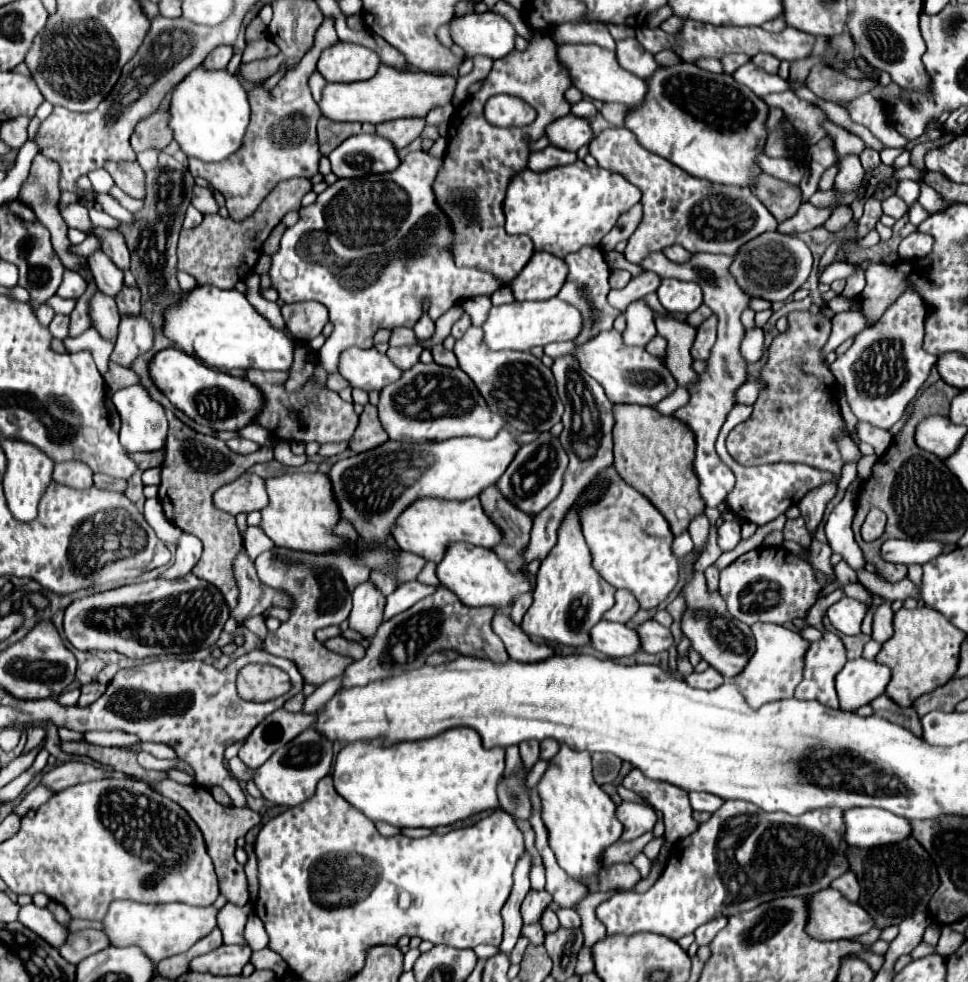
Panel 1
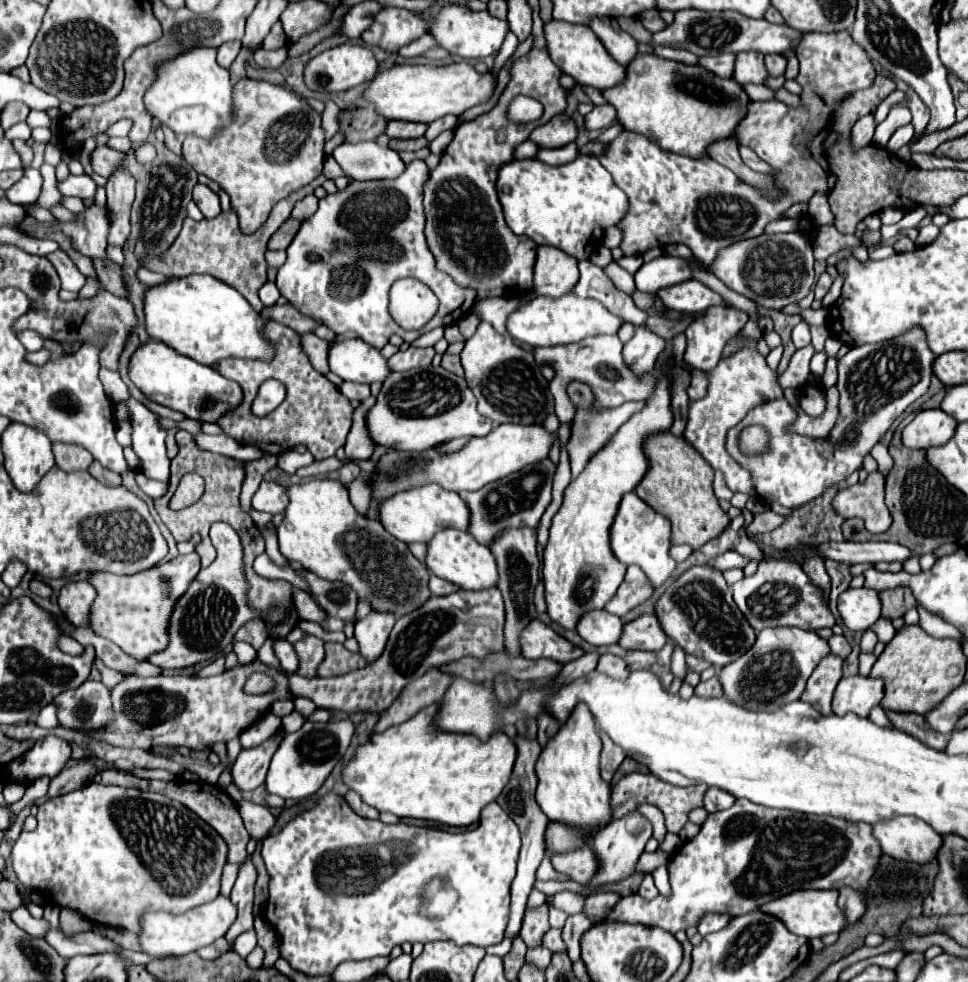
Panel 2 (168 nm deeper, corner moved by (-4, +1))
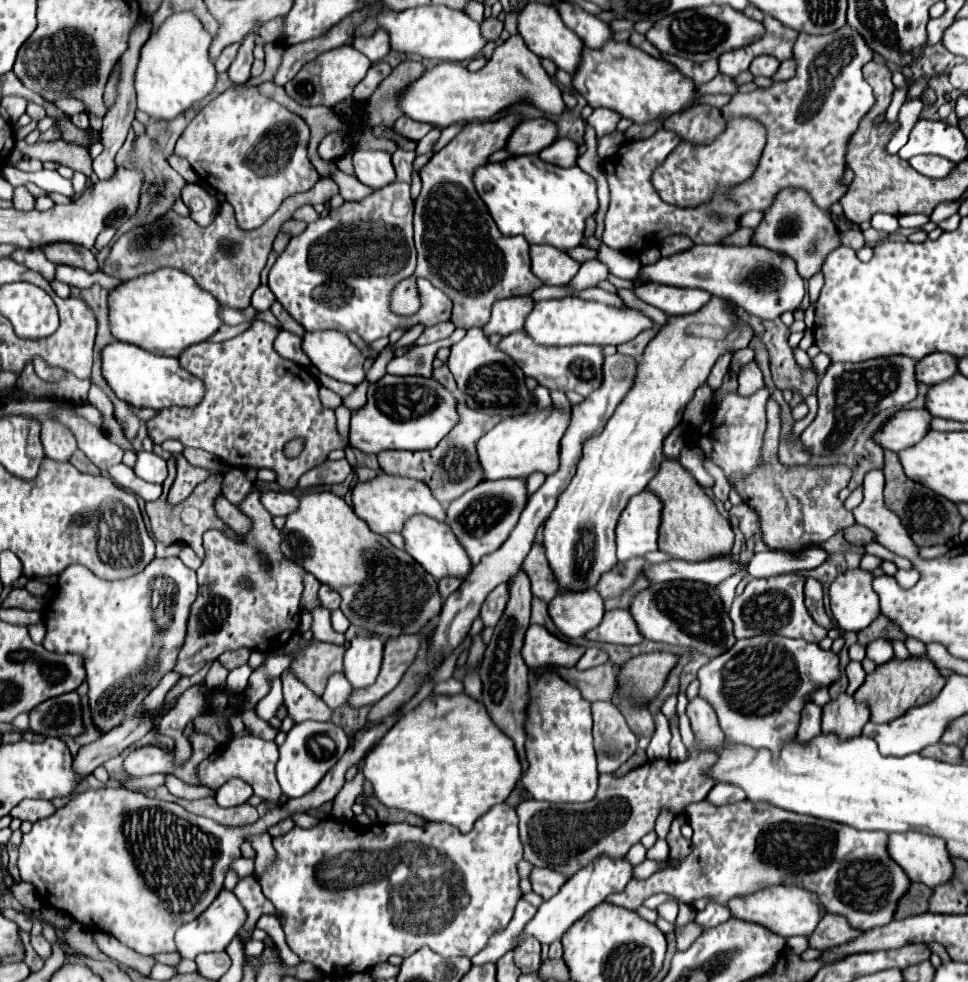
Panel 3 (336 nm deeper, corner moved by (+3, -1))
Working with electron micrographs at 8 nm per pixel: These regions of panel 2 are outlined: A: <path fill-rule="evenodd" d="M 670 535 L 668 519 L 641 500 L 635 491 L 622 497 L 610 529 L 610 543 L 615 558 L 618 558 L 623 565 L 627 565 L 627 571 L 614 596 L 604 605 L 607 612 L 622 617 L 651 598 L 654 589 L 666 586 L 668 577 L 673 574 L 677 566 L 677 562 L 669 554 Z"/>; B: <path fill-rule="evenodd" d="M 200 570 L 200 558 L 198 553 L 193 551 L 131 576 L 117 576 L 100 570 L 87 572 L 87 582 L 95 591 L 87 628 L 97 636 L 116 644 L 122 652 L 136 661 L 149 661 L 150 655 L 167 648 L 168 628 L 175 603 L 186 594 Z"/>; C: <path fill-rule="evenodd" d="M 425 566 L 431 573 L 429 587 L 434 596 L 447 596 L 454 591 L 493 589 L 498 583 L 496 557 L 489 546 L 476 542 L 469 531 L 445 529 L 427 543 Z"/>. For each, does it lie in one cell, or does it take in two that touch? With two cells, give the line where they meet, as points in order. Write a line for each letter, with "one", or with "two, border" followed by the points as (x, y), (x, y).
A: two, border (627, 567), (635, 564), (655, 588)
B: one
C: two, border (431, 575), (434, 574), (441, 579), (451, 581), (460, 588)

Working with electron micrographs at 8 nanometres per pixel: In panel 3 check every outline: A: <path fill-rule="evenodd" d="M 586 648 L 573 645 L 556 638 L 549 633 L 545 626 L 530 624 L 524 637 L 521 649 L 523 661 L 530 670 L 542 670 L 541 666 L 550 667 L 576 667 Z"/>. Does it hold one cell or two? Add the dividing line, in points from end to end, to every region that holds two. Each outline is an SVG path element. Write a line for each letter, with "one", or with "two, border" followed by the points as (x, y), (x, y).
A: one

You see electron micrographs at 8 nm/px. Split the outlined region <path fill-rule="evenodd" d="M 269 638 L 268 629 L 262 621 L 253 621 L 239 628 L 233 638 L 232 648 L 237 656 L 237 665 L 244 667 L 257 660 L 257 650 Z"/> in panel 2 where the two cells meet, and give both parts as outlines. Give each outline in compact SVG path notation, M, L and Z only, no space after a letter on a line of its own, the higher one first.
M253 621L246 624L243 628L238 629L232 644L246 642L257 651L264 645L266 638L269 638L266 625L262 621Z
M246 642L232 644L233 651L237 656L237 665L244 667L257 660L257 651Z

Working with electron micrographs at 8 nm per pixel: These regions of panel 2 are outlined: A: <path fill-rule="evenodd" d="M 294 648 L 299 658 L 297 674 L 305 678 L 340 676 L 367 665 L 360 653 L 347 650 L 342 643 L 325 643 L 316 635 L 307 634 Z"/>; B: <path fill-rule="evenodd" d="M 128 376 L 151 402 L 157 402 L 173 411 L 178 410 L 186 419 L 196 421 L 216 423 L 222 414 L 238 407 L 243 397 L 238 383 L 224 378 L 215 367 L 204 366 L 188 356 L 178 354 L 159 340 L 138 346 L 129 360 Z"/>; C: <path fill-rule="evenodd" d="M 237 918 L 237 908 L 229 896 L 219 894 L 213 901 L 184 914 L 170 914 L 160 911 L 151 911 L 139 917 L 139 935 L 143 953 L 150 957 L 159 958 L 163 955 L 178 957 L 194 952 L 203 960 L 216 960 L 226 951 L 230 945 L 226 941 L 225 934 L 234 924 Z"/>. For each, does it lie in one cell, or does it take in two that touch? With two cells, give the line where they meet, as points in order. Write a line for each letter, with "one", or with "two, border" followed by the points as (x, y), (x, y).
A: two, border (325, 643), (323, 657), (316, 668), (317, 676)
B: one
C: two, border (224, 937), (218, 937), (207, 945), (202, 946), (197, 952)

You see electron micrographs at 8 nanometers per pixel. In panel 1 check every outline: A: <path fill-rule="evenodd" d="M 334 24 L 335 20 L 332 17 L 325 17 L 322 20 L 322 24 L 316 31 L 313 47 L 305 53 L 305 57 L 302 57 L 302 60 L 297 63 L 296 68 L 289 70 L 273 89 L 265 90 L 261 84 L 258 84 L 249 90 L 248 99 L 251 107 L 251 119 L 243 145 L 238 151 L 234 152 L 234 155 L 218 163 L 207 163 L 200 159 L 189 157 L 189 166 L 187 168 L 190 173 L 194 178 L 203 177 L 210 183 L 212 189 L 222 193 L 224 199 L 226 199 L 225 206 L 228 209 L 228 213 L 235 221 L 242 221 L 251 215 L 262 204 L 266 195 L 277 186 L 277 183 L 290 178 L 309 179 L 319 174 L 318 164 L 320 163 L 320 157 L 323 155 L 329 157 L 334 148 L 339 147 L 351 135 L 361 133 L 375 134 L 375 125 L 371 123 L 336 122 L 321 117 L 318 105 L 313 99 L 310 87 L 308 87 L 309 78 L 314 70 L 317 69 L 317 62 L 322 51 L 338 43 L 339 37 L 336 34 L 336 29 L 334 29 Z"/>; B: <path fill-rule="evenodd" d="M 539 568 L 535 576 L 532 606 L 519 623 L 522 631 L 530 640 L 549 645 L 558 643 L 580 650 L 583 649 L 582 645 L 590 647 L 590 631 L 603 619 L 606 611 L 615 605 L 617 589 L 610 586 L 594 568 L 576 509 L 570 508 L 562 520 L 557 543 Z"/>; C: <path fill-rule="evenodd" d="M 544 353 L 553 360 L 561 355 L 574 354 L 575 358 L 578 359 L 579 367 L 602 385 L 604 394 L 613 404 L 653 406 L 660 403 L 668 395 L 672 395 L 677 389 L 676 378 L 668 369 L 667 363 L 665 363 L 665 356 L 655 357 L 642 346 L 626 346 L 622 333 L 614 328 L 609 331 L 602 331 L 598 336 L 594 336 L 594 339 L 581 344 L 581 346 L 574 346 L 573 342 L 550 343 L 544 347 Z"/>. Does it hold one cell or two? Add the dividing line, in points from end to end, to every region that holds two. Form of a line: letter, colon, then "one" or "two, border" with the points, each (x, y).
A: two, border (321, 117), (316, 123), (316, 137), (318, 150), (322, 155)
B: one
C: one

